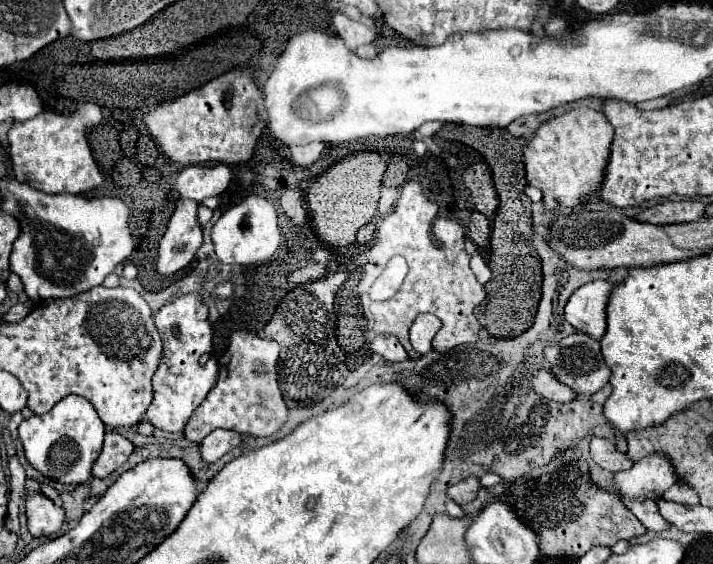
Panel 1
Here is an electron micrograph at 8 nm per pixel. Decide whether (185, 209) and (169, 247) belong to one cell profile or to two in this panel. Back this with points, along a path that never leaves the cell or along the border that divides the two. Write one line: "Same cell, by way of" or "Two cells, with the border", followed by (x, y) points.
Same cell, by way of (175, 228)

